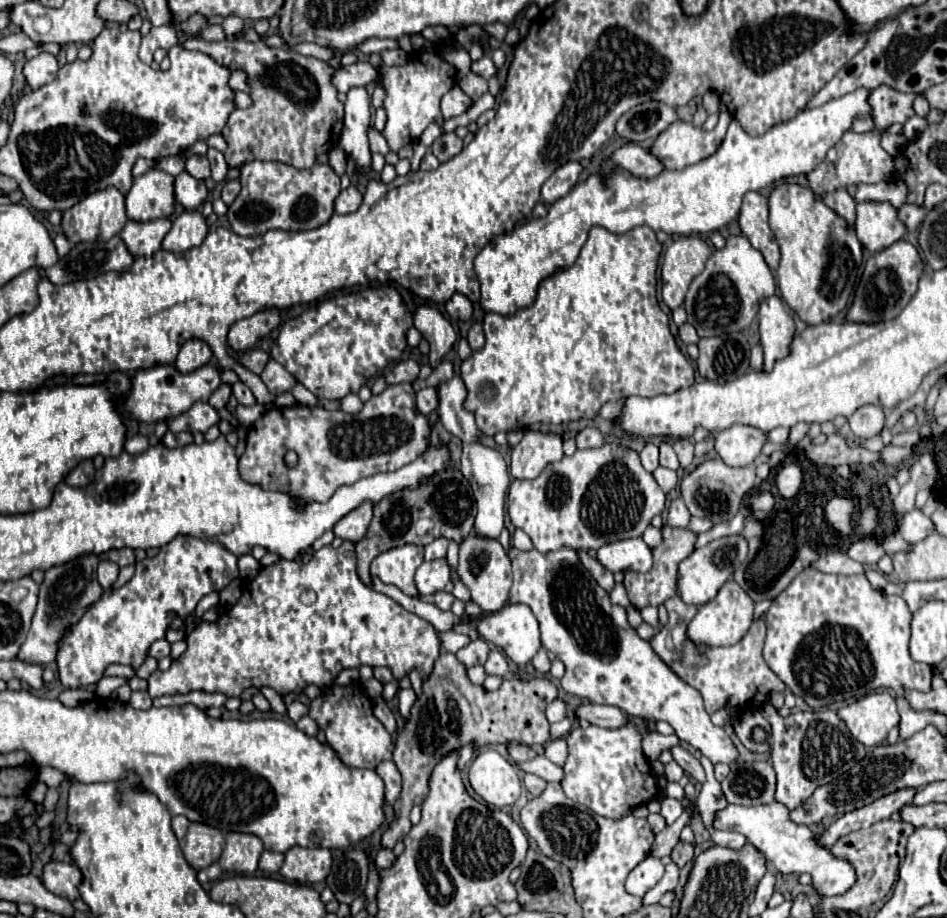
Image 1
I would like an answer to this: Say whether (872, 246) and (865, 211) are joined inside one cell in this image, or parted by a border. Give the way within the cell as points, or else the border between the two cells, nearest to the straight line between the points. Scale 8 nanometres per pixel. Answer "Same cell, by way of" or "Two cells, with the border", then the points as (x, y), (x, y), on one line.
Same cell, by way of (870, 229)

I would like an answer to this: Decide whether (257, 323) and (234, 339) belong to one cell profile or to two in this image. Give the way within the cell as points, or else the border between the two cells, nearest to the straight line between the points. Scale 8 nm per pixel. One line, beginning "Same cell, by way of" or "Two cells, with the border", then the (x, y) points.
Same cell, by way of (248, 334), (234, 334)

